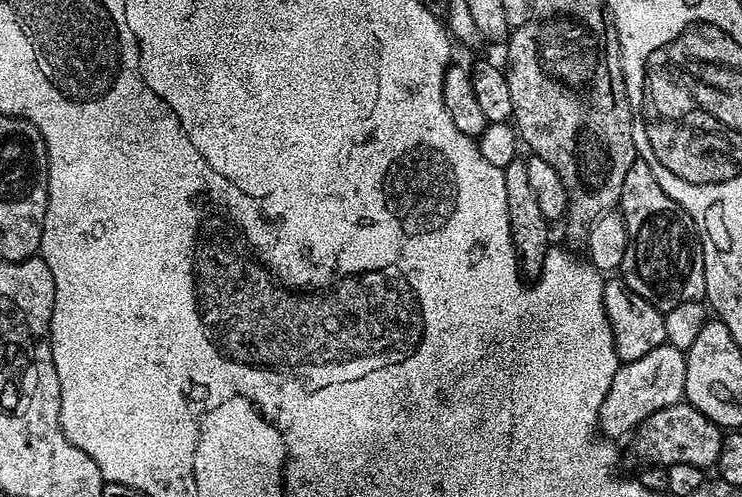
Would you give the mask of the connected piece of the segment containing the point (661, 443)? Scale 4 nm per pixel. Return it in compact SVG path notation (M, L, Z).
M687 402L666 406L650 414L650 418L643 420L639 428L635 429L635 436L636 452L649 465L689 464L705 470L715 465L724 441L722 429Z

